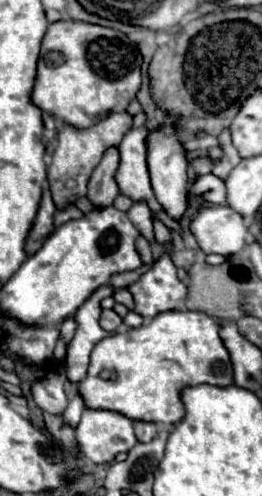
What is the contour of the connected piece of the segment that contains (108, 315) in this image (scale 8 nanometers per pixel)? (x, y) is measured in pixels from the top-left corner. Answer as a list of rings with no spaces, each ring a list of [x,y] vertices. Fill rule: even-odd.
[[[103,309],[101,319],[99,319],[99,325],[101,325],[105,331],[113,331],[113,329],[121,327],[121,317],[119,317],[113,309]]]

